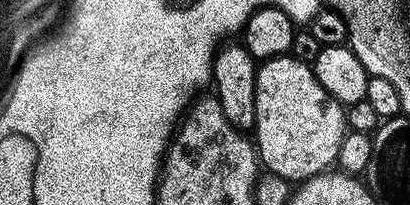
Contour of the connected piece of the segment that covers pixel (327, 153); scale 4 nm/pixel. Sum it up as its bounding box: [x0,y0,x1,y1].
[252,54,346,184]

